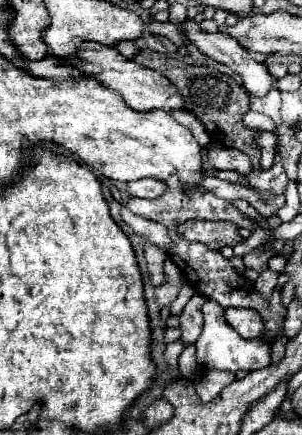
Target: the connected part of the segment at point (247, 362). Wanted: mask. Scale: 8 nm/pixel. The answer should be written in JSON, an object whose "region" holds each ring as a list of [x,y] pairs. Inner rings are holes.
{"region":[[[205,301],[201,307],[201,313],[205,317],[205,327],[201,337],[197,339],[195,347],[197,347],[197,361],[203,369],[223,369],[223,371],[255,371],[255,369],[263,369],[271,363],[269,357],[269,345],[265,345],[263,341],[247,341],[243,339],[231,325],[225,323],[223,319],[223,307],[219,303],[213,301]]]}

